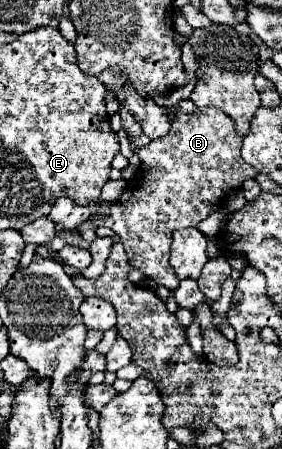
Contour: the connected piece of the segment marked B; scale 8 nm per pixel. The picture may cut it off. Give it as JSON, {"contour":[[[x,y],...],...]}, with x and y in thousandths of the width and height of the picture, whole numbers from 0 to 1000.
{"contour":[[[596,243],[596,252],[617,256],[603,296],[574,310],[539,314],[518,327],[479,327],[465,323],[468,336],[496,350],[496,385],[461,399],[426,443],[362,479],[340,479],[333,497],[340,506],[390,506],[433,537],[461,590],[511,604],[518,617],[546,621],[560,635],[582,635],[596,644],[624,644],[638,621],[624,617],[610,590],[603,590],[603,546],[610,546],[610,514],[631,506],[695,506],[716,488],[730,488],[752,470],[766,470],[801,443],[801,430],[823,421],[858,416],[865,399],[901,394],[915,381],[894,376],[879,363],[851,350],[858,310],[823,287],[823,265],[787,252],[780,243],[723,243],[688,252],[645,252],[631,243]]]}

